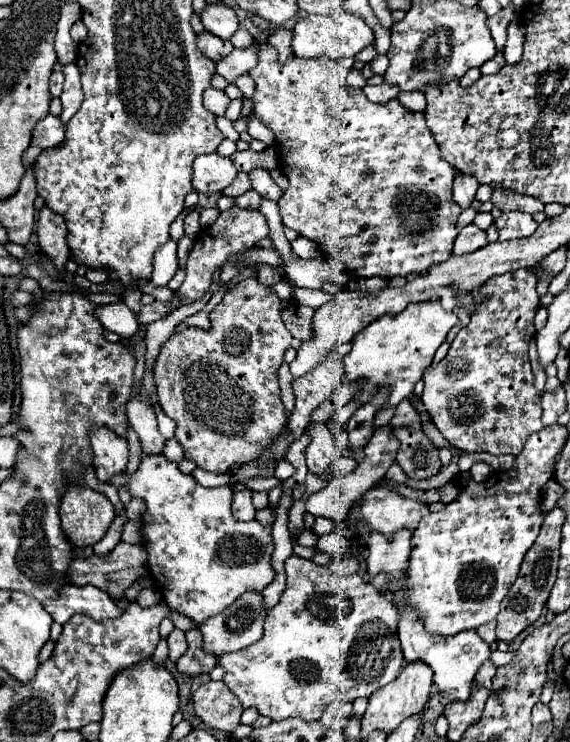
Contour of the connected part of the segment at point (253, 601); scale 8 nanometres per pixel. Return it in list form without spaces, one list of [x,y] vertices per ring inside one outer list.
[[[256,590],[244,592],[230,608],[226,608],[218,616],[206,620],[204,624],[200,624],[200,632],[204,636],[206,652],[222,656],[226,652],[236,652],[236,650],[242,650],[242,648],[254,644],[256,640],[262,638],[266,614],[268,614],[268,610],[264,606],[264,596],[260,592],[256,592]]]

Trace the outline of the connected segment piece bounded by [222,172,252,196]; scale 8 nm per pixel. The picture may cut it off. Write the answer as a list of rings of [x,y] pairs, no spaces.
[[[238,172],[236,180],[234,180],[228,188],[224,188],[222,192],[224,192],[226,196],[240,196],[240,194],[248,192],[250,188],[252,188],[252,186],[250,186],[250,180],[248,180],[248,174],[246,174],[246,172]]]

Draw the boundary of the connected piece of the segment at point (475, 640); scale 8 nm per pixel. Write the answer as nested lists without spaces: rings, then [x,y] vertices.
[[[396,604],[400,612],[398,620],[398,638],[404,650],[406,660],[424,660],[434,670],[434,684],[440,690],[440,696],[448,702],[466,702],[470,698],[470,690],[474,684],[474,676],[478,668],[490,658],[490,646],[476,634],[476,630],[466,630],[456,636],[438,636],[430,634],[402,608],[402,604]]]

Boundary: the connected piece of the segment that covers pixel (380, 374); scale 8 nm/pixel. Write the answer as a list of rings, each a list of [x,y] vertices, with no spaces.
[[[438,300],[408,304],[398,316],[382,316],[382,320],[370,324],[366,332],[358,332],[358,336],[354,336],[352,350],[344,358],[344,380],[360,380],[360,402],[366,402],[372,390],[380,386],[392,386],[388,404],[396,406],[400,400],[408,398],[414,392],[414,386],[430,366],[434,352],[444,342],[450,328],[456,324],[458,316],[454,312],[446,312]]]

